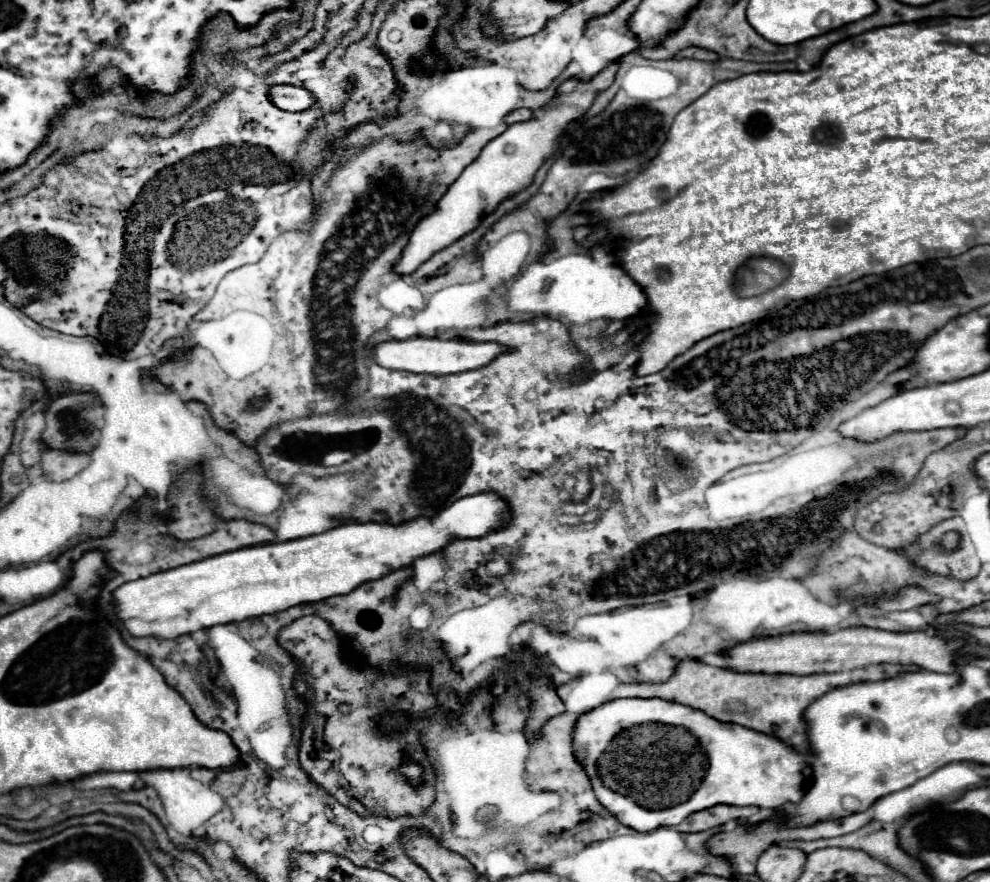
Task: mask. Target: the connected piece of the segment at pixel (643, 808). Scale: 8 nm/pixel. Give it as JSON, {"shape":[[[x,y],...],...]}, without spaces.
{"shape":[[[614,699],[608,701],[584,715],[580,715],[574,723],[574,757],[578,759],[578,763],[582,763],[582,769],[586,771],[592,789],[598,797],[598,801],[602,803],[602,807],[606,807],[606,811],[610,811],[610,815],[614,815],[622,825],[634,829],[634,831],[654,831],[658,827],[672,827],[682,823],[688,815],[726,803],[726,805],[756,805],[756,807],[764,807],[764,809],[782,809],[786,803],[794,803],[800,801],[804,795],[804,785],[810,777],[810,767],[808,767],[808,757],[796,753],[794,749],[790,749],[786,743],[782,743],[780,739],[772,737],[772,735],[764,735],[758,731],[750,731],[748,727],[742,725],[734,725],[734,723],[718,723],[718,719],[710,719],[704,711],[694,711],[692,707],[680,705],[680,703],[670,703],[664,699]]]}

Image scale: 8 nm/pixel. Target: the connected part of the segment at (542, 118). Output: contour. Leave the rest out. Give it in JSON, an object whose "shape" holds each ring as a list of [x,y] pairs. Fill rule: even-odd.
{"shape":[[[610,63],[598,75],[594,75],[590,81],[574,81],[574,79],[564,81],[558,87],[558,97],[552,101],[550,107],[538,111],[536,117],[532,117],[530,121],[508,127],[502,135],[492,139],[482,149],[480,157],[470,167],[466,167],[466,171],[460,175],[460,179],[440,199],[436,213],[424,217],[416,225],[416,229],[410,235],[410,241],[394,269],[402,275],[412,273],[418,265],[422,265],[426,259],[430,259],[436,251],[448,247],[462,235],[476,229],[480,217],[494,211],[502,199],[528,187],[534,179],[534,173],[542,165],[542,161],[556,151],[560,133],[568,127],[570,121],[576,121],[582,117],[582,113],[592,105],[594,95],[598,91],[606,89],[614,81],[616,69],[618,69],[618,63]]]}

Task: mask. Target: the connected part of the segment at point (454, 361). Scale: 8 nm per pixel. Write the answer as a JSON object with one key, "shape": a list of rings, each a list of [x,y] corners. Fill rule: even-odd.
{"shape":[[[414,337],[406,341],[384,341],[372,349],[372,359],[386,369],[400,369],[412,373],[430,373],[430,375],[448,375],[462,373],[470,369],[478,369],[488,365],[498,353],[506,351],[498,343],[472,343],[462,339],[430,339],[430,337]]]}

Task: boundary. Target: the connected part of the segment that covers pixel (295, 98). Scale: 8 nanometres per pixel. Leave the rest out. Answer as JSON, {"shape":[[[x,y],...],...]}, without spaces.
{"shape":[[[274,85],[268,95],[270,101],[284,111],[304,111],[314,103],[314,97],[306,89],[294,85]]]}

